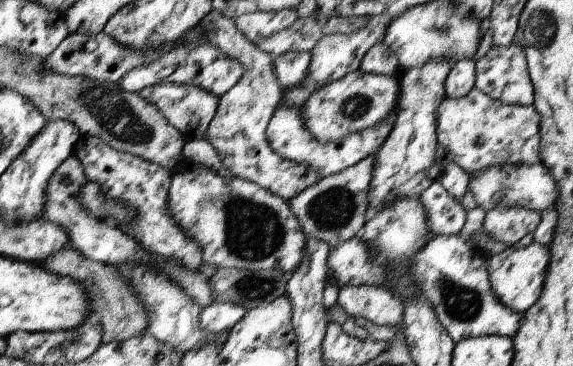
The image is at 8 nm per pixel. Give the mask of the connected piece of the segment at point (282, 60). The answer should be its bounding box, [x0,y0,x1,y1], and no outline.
[272,50,310,89]

